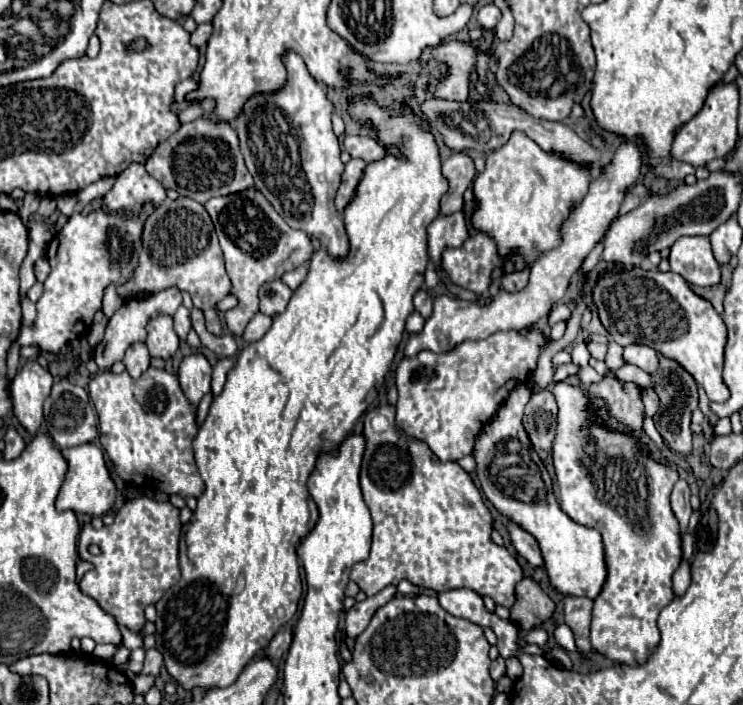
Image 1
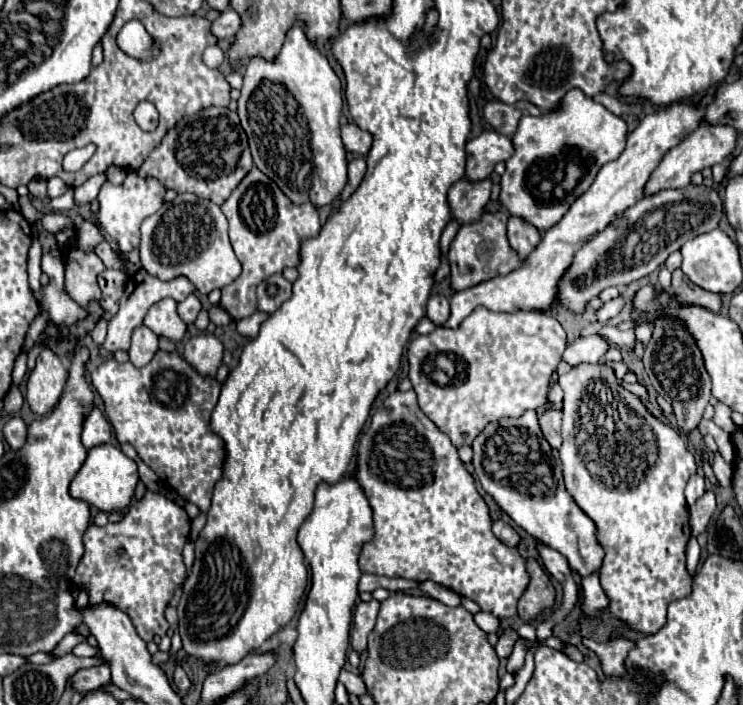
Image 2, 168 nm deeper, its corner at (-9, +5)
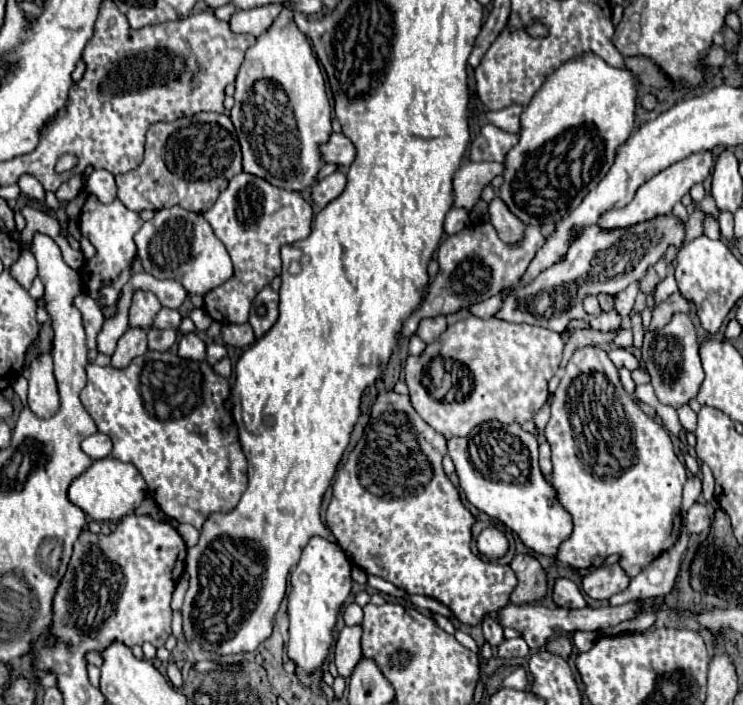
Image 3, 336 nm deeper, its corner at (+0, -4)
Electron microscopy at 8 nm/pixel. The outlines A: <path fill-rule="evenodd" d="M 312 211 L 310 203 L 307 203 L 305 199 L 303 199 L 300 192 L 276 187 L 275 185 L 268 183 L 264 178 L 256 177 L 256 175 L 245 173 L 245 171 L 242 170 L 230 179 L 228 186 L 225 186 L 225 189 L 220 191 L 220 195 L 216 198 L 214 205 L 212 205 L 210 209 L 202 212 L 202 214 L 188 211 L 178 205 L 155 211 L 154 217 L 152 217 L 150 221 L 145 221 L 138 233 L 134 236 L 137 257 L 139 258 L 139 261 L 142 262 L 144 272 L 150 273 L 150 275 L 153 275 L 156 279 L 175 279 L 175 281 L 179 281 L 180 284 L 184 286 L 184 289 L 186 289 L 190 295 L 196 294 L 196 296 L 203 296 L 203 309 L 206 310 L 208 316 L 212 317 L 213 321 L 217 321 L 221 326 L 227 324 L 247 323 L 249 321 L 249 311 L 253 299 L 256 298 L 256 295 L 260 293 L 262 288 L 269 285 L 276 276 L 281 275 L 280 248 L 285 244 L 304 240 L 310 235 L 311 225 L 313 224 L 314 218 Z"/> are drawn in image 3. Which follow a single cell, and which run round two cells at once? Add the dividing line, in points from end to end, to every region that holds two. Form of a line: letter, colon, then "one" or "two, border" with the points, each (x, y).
A: two, border (201, 214), (213, 234), (225, 247), (232, 263), (232, 274), (202, 295)

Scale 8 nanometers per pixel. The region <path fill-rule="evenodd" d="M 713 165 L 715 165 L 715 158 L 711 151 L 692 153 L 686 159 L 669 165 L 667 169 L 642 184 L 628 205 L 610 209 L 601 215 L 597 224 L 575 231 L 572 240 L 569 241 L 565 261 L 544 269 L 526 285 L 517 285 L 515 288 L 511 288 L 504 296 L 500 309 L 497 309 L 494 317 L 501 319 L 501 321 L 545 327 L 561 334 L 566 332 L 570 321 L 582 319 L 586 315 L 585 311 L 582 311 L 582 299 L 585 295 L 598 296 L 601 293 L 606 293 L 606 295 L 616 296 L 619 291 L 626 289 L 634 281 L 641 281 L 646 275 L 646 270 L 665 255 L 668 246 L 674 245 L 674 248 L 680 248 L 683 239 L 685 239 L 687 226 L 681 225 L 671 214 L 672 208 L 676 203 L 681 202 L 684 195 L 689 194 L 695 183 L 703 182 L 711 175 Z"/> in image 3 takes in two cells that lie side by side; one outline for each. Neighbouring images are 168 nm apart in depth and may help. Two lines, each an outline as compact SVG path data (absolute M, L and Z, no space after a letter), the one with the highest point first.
M711 151L692 153L686 159L669 165L667 169L646 181L636 190L632 202L622 208L608 210L601 215L597 224L605 232L615 232L617 229L629 229L634 225L643 224L643 221L655 220L655 217L671 214L674 205L681 202L684 195L689 194L695 183L703 182L711 175L713 165L715 165L715 158Z
M669 214L615 232L605 232L598 224L579 229L569 241L565 261L544 269L526 285L511 288L494 317L501 321L545 327L558 334L566 332L570 321L586 315L582 311L585 295L606 293L616 296L634 281L641 281L646 270L665 255L668 246L680 248L686 228L674 215Z

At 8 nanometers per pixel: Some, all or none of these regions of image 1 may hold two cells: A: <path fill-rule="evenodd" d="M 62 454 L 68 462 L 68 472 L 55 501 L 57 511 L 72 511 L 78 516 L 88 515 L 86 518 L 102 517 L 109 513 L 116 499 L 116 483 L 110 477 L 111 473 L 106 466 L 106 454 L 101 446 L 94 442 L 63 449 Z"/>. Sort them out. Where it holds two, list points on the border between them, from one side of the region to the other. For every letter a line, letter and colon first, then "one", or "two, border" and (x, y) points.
A: one

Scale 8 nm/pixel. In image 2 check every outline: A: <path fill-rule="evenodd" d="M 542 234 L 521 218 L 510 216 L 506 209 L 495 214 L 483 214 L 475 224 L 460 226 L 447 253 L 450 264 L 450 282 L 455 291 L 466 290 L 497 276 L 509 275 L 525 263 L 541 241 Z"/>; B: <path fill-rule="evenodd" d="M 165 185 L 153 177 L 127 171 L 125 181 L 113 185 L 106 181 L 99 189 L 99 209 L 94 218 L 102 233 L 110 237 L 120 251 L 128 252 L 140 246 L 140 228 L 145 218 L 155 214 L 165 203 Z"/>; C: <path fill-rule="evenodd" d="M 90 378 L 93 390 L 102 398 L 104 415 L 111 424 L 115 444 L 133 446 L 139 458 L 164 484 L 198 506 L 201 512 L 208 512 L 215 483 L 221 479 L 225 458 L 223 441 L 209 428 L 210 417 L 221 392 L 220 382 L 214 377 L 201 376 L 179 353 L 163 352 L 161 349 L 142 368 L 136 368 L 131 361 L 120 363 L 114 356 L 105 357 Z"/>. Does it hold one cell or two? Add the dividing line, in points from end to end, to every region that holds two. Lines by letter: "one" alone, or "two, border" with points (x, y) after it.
A: two, border (510, 216), (507, 219), (505, 228), (506, 238), (521, 263)
B: one
C: one

